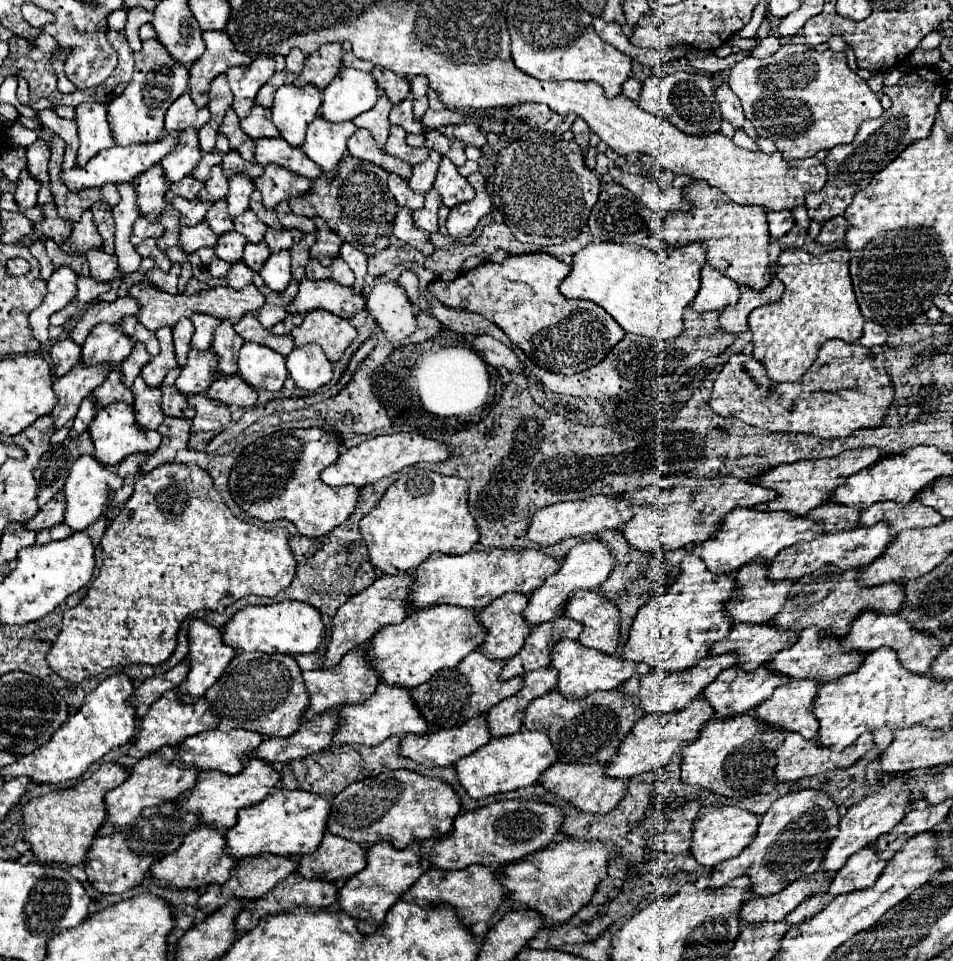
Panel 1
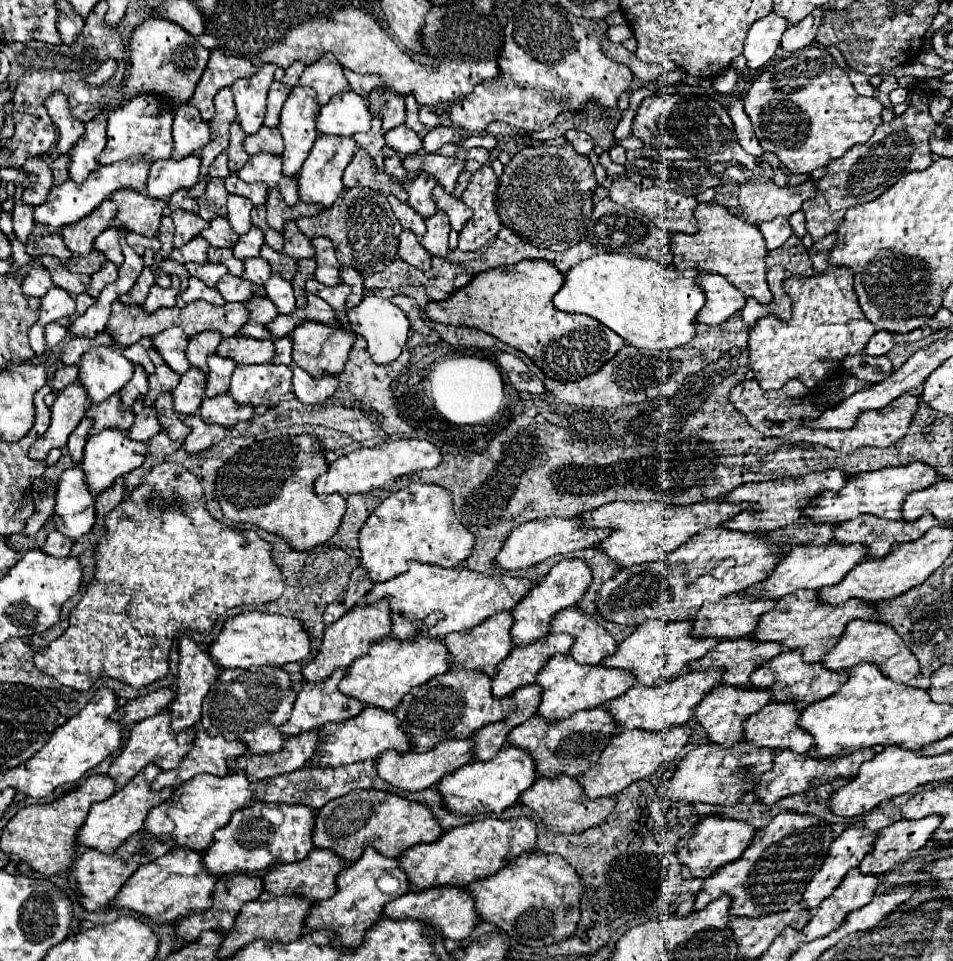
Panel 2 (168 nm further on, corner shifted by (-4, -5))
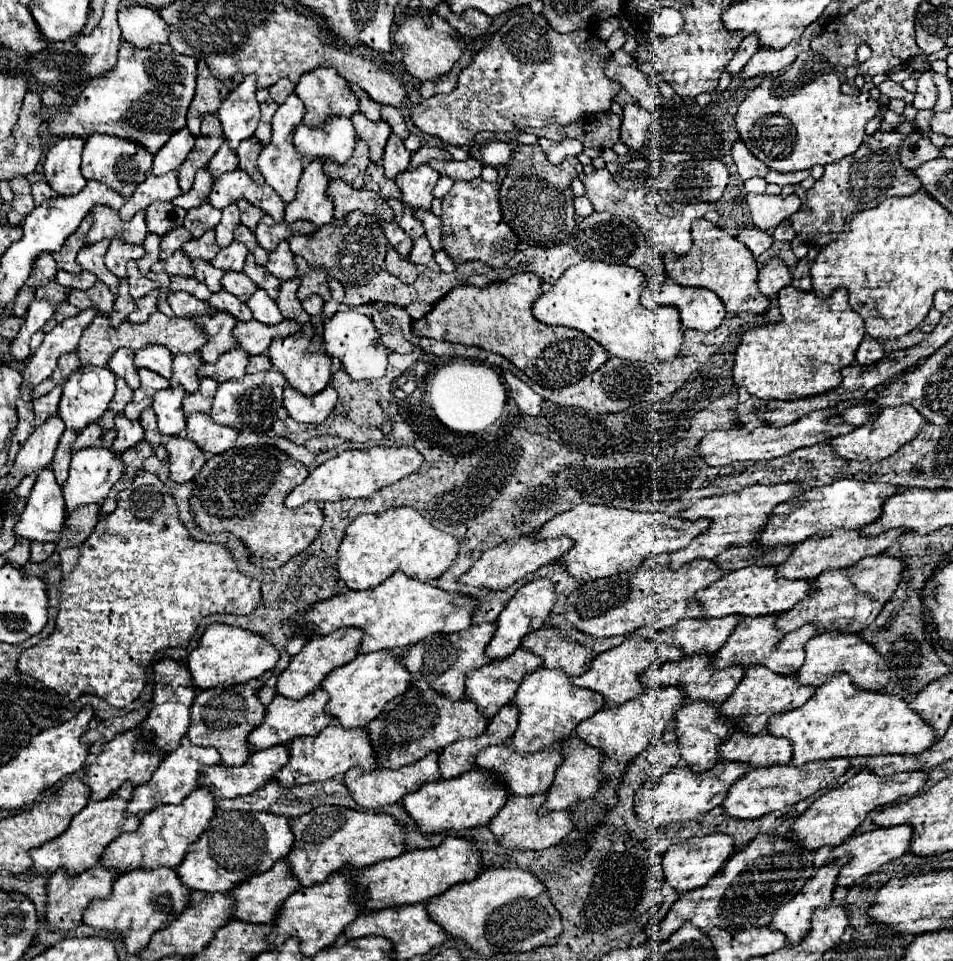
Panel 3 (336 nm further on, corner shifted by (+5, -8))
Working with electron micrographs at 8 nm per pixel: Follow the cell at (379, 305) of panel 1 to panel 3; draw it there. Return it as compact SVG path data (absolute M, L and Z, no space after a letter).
M349 309L349 311L339 311L335 313L327 323L325 323L325 333L323 333L323 339L325 339L325 347L323 351L331 357L337 357L345 371L353 377L353 379L379 379L385 375L385 369L387 369L387 355L389 355L389 349L385 349L385 345L381 343L381 333L377 331L375 323L371 317L355 311L355 309Z

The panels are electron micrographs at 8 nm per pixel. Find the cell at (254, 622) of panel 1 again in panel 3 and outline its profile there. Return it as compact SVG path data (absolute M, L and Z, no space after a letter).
M211 623L203 637L199 639L199 647L191 651L187 665L193 677L193 685L197 689L209 689L217 685L231 687L235 683L247 683L257 679L261 673L275 669L279 663L279 651L265 639L265 635L253 635L251 631L241 631L241 627Z

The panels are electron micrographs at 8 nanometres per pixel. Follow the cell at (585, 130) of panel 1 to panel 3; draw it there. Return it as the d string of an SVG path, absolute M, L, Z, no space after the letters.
M541 137L541 139L539 139L539 145L541 145L541 149L545 151L549 163L553 163L553 165L559 165L565 157L569 157L569 155L579 155L579 153L583 151L583 143L577 141L577 139L551 141L551 139Z

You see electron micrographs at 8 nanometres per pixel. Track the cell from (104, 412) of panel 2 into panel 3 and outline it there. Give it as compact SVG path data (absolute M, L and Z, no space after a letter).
M89 423L89 427L85 427L77 435L75 443L71 445L71 451L79 451L79 449L85 449L85 447L111 447L115 435L117 435L115 429L105 431L99 423Z

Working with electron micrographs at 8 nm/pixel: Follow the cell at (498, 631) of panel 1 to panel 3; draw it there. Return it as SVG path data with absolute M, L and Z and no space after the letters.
M481 623L471 625L461 633L451 635L431 635L423 639L421 643L413 645L405 655L403 663L413 675L413 685L419 689L435 689L443 695L449 695L451 699L461 699L465 695L465 677L469 671L475 671L489 663L491 659L485 655L485 647L495 635L497 623Z

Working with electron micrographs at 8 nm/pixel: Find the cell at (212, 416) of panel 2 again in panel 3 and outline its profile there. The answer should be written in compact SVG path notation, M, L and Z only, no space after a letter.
M193 413L187 417L187 439L195 441L203 451L207 453L223 453L235 445L239 431L233 431L233 427L221 427L219 423L213 423L207 413Z

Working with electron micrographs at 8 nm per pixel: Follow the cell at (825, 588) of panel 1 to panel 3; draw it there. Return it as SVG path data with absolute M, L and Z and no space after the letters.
M761 615L761 619L741 619L735 627L733 635L725 641L725 645L715 653L713 667L725 669L729 665L765 665L775 673L791 675L797 673L805 661L805 643L817 635L817 627L813 623L805 623L797 631L791 631L789 635L781 635L777 627L779 615Z

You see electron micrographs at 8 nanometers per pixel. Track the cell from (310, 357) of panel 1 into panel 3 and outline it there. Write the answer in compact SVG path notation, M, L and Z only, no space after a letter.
M289 385L283 391L283 407L299 423L313 423L313 425L323 423L329 417L335 403L337 403L337 391L331 385L327 385L321 393L313 397L301 395L299 391L293 391L293 387Z

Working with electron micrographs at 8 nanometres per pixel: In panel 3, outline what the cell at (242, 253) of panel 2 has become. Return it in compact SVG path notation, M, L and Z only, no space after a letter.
M233 241L229 247L223 247L217 257L211 261L213 267L219 267L223 271L241 271L245 257L249 251L245 251L245 247L241 247L241 243Z

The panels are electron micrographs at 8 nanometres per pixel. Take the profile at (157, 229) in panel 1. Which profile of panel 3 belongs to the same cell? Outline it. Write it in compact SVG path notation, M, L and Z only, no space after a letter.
M113 239L107 253L105 253L105 265L111 273L117 277L127 277L127 261L141 259L145 255L145 249L141 245L129 247L129 243L121 243L121 239Z

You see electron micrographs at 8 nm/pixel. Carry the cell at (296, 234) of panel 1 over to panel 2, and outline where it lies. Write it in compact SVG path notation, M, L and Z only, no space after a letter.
M266 244L260 248L260 256L270 264L272 274L282 276L284 280L292 280L296 274L296 260L284 256L282 252L270 252L270 248L266 248Z

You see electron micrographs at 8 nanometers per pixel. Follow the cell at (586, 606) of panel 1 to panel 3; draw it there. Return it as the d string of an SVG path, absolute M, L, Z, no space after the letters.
M551 625L527 633L521 645L531 649L535 655L541 655L547 669L561 667L571 677L585 673L589 669L589 663L595 659L593 649L581 645L565 631Z

